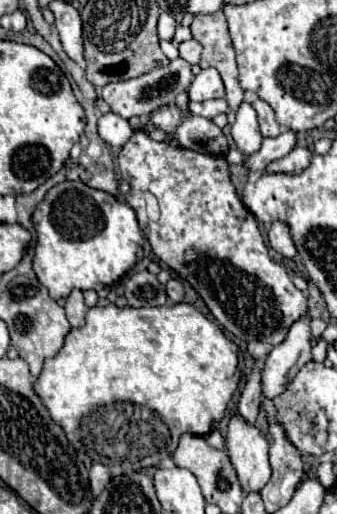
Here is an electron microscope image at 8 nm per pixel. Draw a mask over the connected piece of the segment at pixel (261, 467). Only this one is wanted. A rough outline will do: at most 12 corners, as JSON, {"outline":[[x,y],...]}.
{"outline":[[235,412],[225,444],[243,492],[271,478],[267,438]]}

